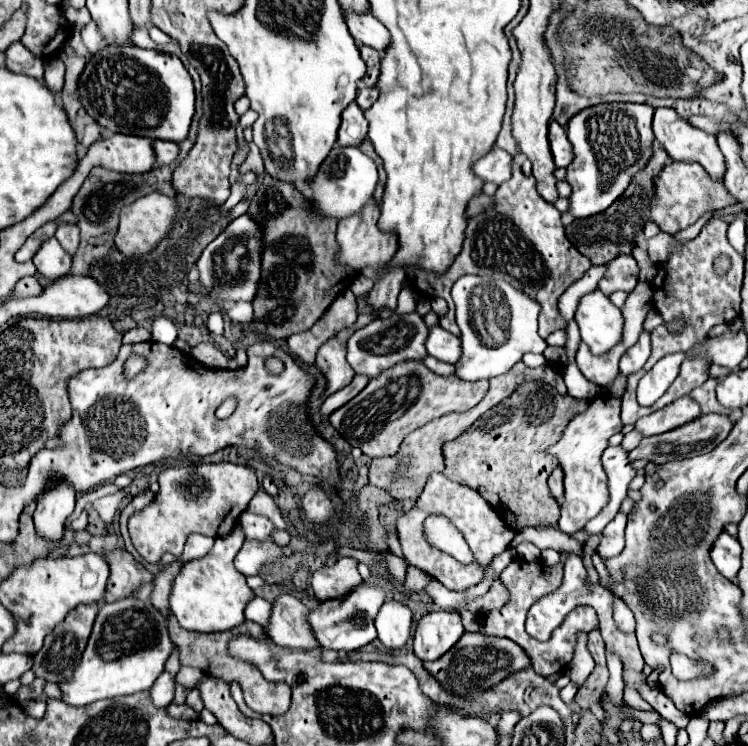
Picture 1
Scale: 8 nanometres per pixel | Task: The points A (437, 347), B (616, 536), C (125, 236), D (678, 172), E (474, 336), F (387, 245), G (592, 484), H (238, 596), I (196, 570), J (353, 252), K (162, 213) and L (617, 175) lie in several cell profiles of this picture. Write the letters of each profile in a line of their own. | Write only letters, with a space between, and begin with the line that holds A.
A
B
C K
D
E
F J
G
H I
L

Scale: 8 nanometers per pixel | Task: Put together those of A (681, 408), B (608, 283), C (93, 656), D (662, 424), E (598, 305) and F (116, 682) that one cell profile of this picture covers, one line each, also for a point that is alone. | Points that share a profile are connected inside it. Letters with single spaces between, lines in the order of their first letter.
A D
B
C F
E

